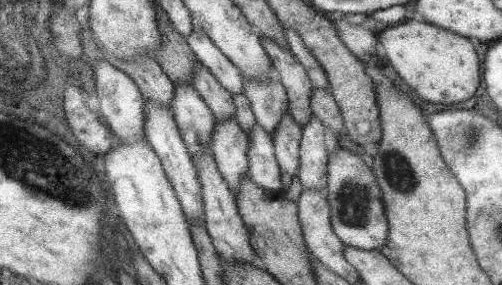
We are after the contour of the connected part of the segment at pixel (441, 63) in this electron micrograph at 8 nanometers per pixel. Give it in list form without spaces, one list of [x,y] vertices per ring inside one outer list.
[[[408,21],[396,27],[388,27],[380,33],[388,63],[424,101],[430,103],[458,103],[472,97],[480,81],[480,67],[474,47],[466,37],[454,35],[440,27]]]

